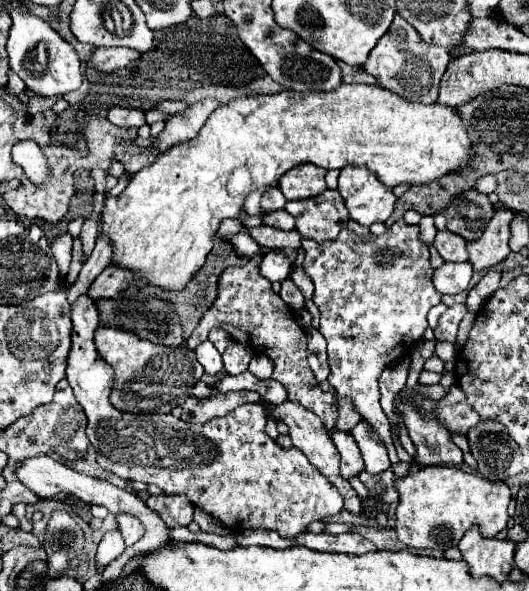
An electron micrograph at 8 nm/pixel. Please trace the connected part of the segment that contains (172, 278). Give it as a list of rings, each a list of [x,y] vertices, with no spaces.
[[[341,83],[337,89],[333,91],[325,91],[325,93],[297,93],[297,91],[281,91],[281,93],[275,93],[275,95],[243,95],[243,97],[237,97],[233,101],[229,101],[227,105],[215,109],[215,113],[211,113],[211,117],[207,119],[207,123],[203,125],[203,129],[199,131],[199,135],[191,141],[185,141],[185,143],[179,143],[179,145],[173,145],[167,153],[159,155],[155,159],[155,163],[143,167],[139,173],[135,173],[127,185],[127,189],[117,195],[117,197],[109,197],[105,199],[105,205],[103,205],[103,235],[109,235],[111,241],[113,241],[113,263],[115,265],[121,265],[121,267],[127,267],[127,269],[133,269],[139,273],[139,281],[145,281],[145,283],[153,283],[161,289],[183,289],[189,279],[197,273],[197,269],[201,269],[201,265],[205,263],[205,257],[207,253],[211,251],[213,247],[213,235],[217,233],[219,225],[223,219],[227,217],[239,217],[239,213],[243,211],[243,203],[247,199],[249,193],[253,191],[259,191],[259,193],[265,193],[271,185],[279,185],[279,179],[283,177],[283,173],[287,173],[289,169],[297,167],[297,165],[303,165],[303,163],[313,163],[317,167],[323,167],[323,169],[343,169],[347,165],[355,165],[355,167],[365,167],[369,169],[371,173],[377,175],[377,179],[387,185],[387,187],[395,187],[399,183],[407,183],[407,185],[421,185],[421,183],[429,183],[429,181],[435,181],[439,179],[441,175],[449,173],[449,171],[457,171],[457,169],[463,169],[465,165],[469,165],[469,157],[471,157],[471,141],[465,133],[465,125],[463,121],[459,119],[459,115],[455,113],[453,107],[447,107],[447,105],[439,105],[439,103],[433,103],[433,105],[419,105],[419,103],[411,103],[387,89],[381,89],[379,85],[345,85]]]

